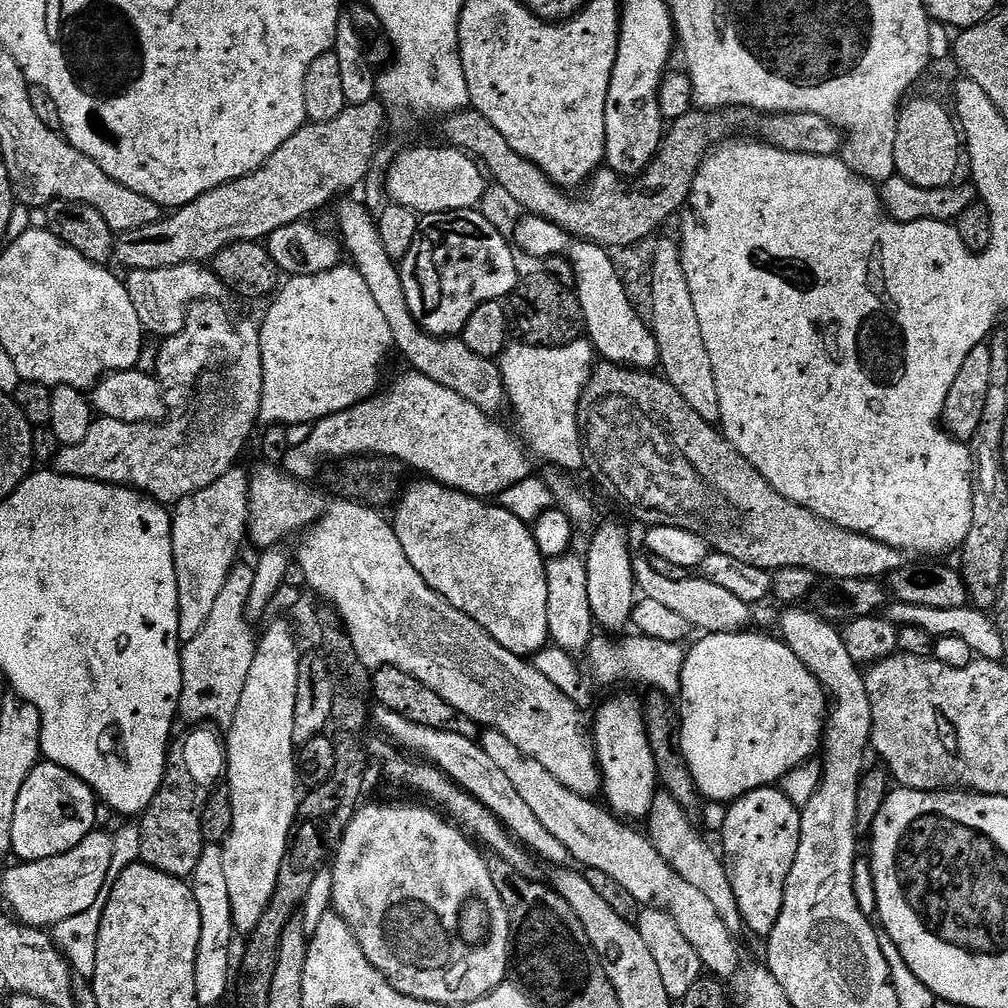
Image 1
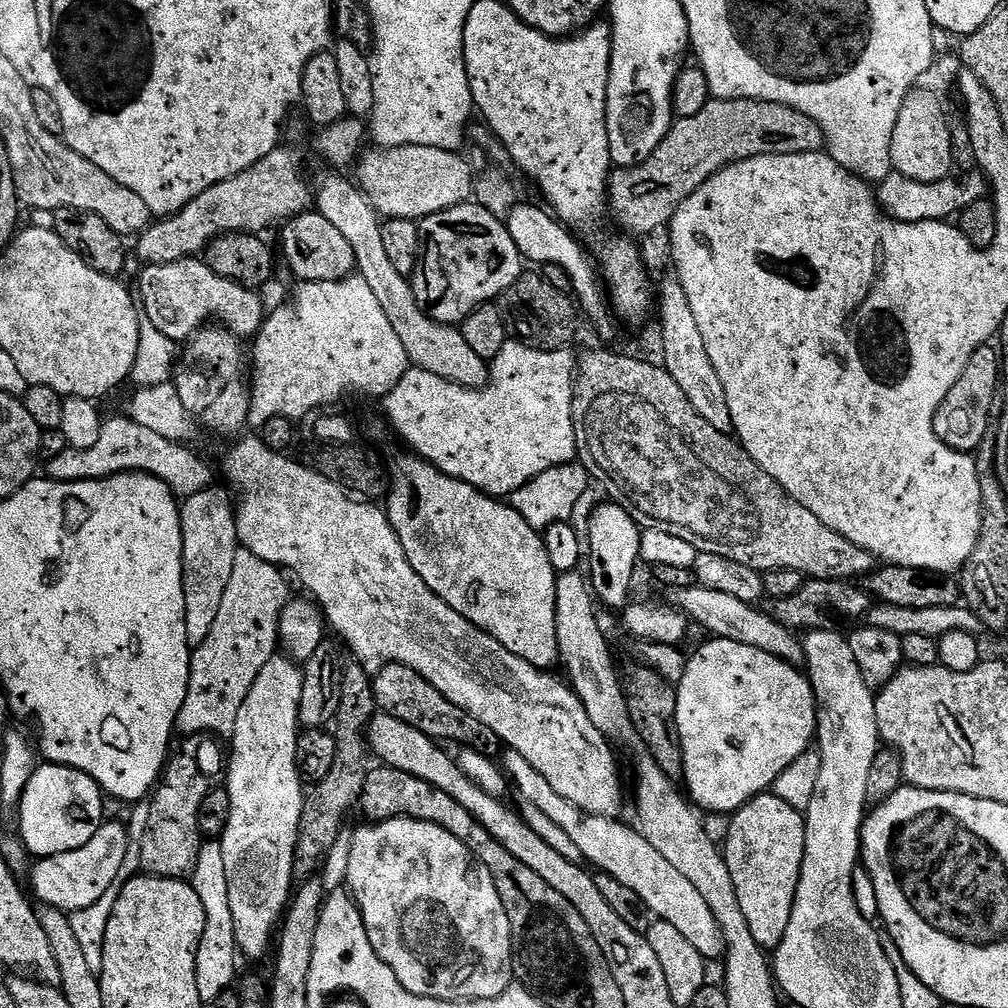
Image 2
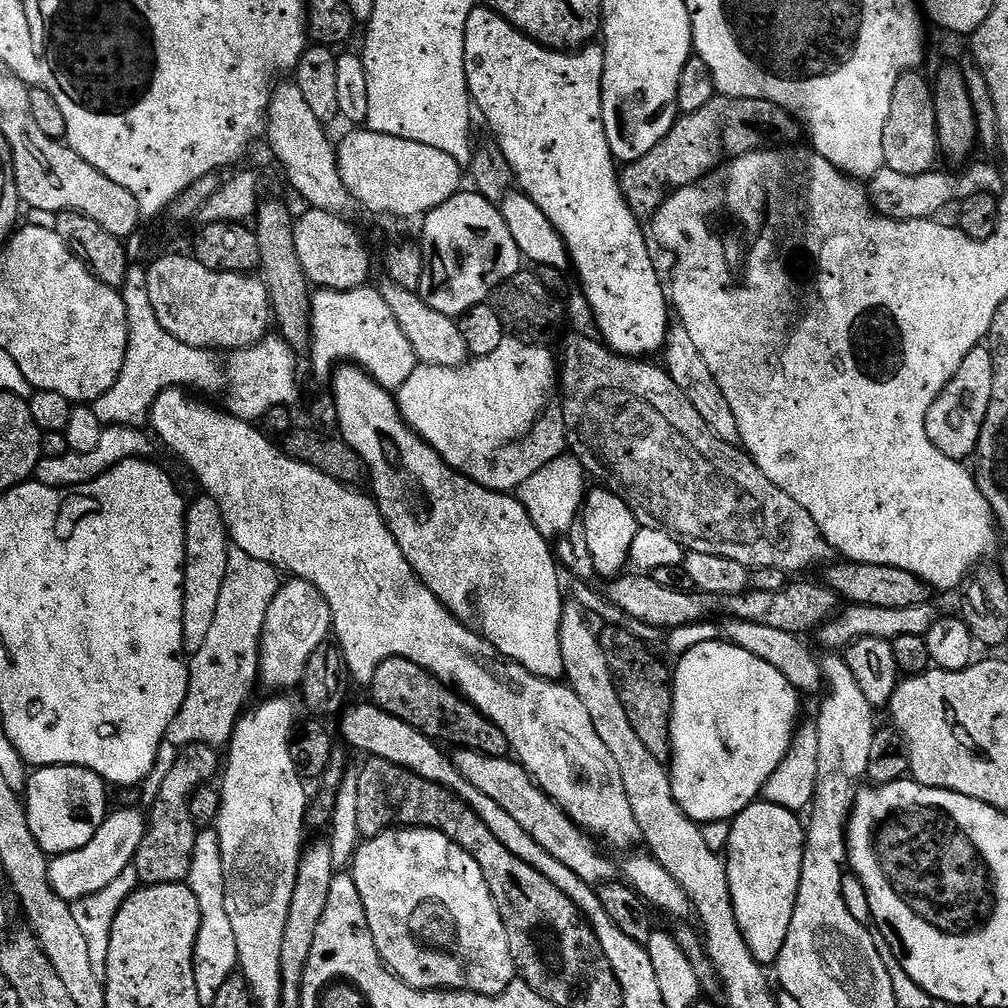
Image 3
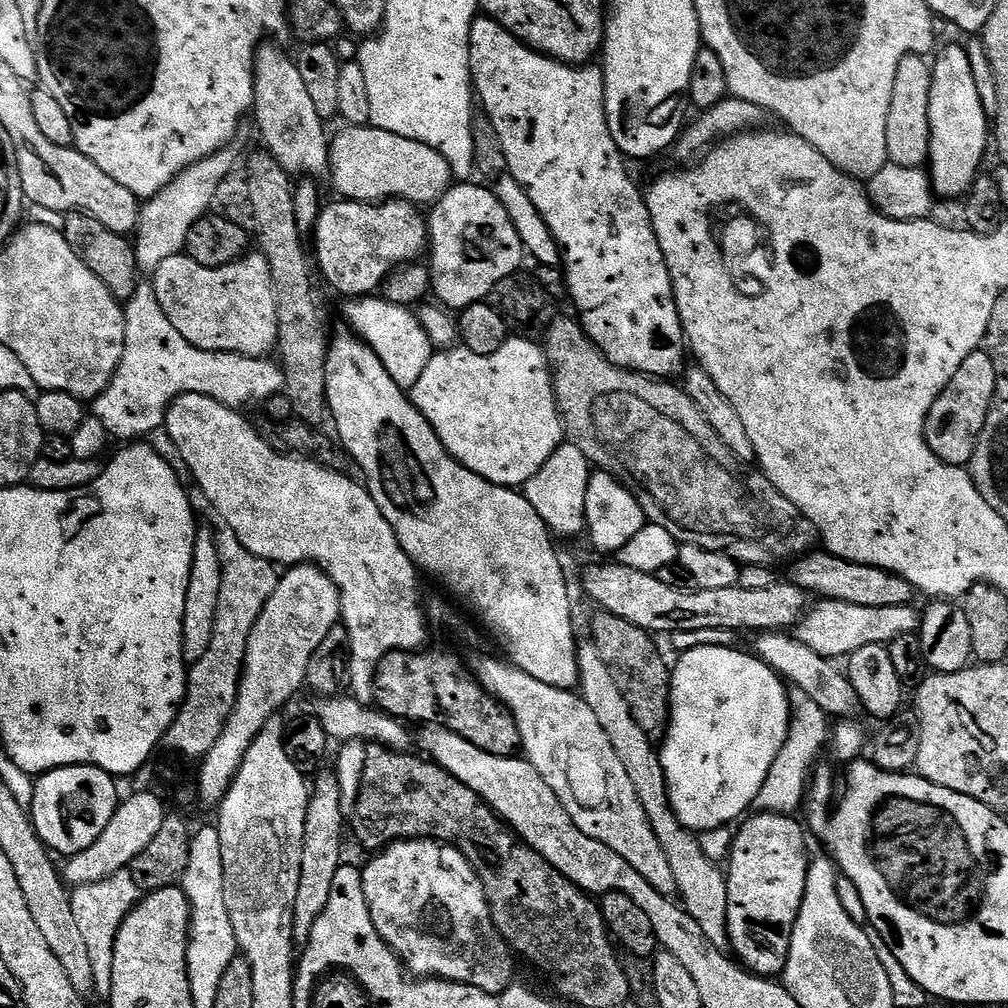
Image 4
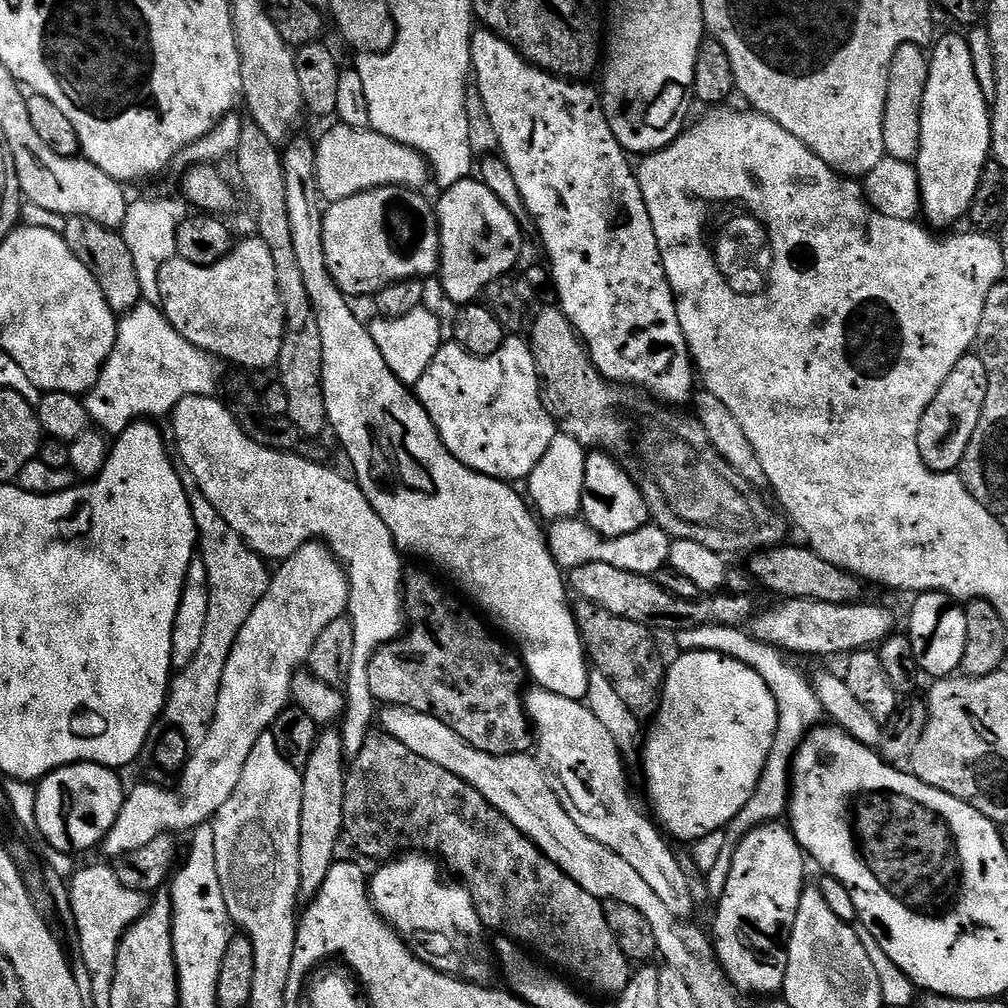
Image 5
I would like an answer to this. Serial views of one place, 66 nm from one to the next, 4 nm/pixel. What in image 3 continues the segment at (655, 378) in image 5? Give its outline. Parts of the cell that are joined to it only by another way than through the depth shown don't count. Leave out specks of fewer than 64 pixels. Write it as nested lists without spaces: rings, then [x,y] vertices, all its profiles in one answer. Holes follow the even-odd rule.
[[[477,6],[472,9],[472,13],[470,14],[470,18],[466,18],[466,38],[464,39],[466,42],[466,50],[464,51],[464,61],[466,62],[466,78],[468,79],[468,94],[472,97],[473,105],[477,109],[480,108],[484,111],[484,116],[488,119],[488,124],[492,127],[492,132],[494,135],[495,143],[500,145],[500,149],[502,150],[502,154],[506,154],[506,162],[510,162],[510,166],[512,167],[512,174],[515,180],[515,183],[518,185],[519,191],[525,192],[532,201],[534,202],[534,206],[538,206],[538,210],[542,210],[542,214],[546,214],[546,218],[550,218],[550,222],[554,226],[554,230],[558,230],[558,234],[560,237],[564,239],[565,246],[568,247],[568,258],[571,264],[571,267],[574,269],[576,267],[576,272],[580,275],[580,288],[584,291],[584,296],[588,299],[588,304],[592,307],[592,316],[596,319],[596,328],[600,333],[598,333],[599,339],[603,341],[603,343],[607,344],[609,348],[612,349],[613,352],[617,352],[619,356],[630,356],[633,358],[643,357],[644,352],[656,352],[659,353],[661,349],[665,347],[668,343],[668,329],[670,327],[670,321],[668,321],[668,312],[670,316],[670,296],[666,291],[666,284],[660,281],[660,272],[656,269],[656,264],[652,261],[652,252],[648,249],[648,240],[649,237],[646,235],[644,237],[644,232],[640,229],[640,224],[642,224],[641,217],[636,216],[631,210],[630,206],[626,202],[626,198],[622,194],[622,190],[620,189],[620,172],[618,171],[618,161],[615,156],[613,156],[612,151],[610,150],[610,142],[606,138],[606,126],[602,122],[602,90],[600,87],[602,86],[602,74],[604,73],[604,49],[601,47],[599,43],[593,42],[579,50],[557,50],[554,48],[544,48],[542,45],[537,42],[537,40],[530,39],[526,34],[522,34],[518,31],[518,29],[513,26],[510,22],[506,22],[502,19],[501,16],[497,14],[494,10],[490,10],[489,8],[485,8],[483,6]]]

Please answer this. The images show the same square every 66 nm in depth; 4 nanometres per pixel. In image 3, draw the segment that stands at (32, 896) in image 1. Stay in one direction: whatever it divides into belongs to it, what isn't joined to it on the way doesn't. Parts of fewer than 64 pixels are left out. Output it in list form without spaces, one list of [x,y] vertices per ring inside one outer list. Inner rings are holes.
[[[120,808],[113,811],[102,822],[98,834],[82,846],[82,850],[67,852],[61,856],[51,857],[48,873],[50,874],[50,886],[61,898],[69,902],[82,899],[83,896],[98,894],[100,890],[106,890],[122,870],[133,867],[138,846],[142,846],[142,838],[146,834],[148,825],[145,813],[136,808]]]

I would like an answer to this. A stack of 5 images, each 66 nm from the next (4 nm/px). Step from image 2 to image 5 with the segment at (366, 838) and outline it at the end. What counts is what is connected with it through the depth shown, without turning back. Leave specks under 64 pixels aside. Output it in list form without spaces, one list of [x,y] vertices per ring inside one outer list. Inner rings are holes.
[[[404,854],[399,858],[393,858],[387,862],[381,863],[379,865],[380,868],[376,873],[371,873],[370,876],[370,895],[372,897],[372,904],[376,907],[376,912],[378,915],[386,921],[390,925],[394,931],[400,936],[400,939],[404,941],[405,944],[411,948],[413,954],[422,961],[423,964],[430,965],[434,970],[438,970],[439,972],[444,972],[448,976],[455,976],[461,980],[470,980],[474,984],[482,984],[485,986],[491,985],[492,981],[492,968],[494,972],[494,948],[490,943],[488,944],[488,936],[489,933],[486,931],[484,927],[484,923],[482,922],[482,918],[478,918],[478,910],[476,909],[476,904],[472,900],[472,896],[468,893],[467,887],[463,883],[456,882],[457,884],[444,884],[444,880],[440,877],[440,868],[441,865],[437,863],[435,859],[431,855],[428,854]]]

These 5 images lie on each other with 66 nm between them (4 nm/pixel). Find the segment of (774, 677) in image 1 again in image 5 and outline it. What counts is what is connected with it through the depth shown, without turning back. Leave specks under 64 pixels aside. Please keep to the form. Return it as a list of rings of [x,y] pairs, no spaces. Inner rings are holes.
[[[685,651],[678,656],[673,664],[667,665],[659,711],[642,744],[644,780],[648,783],[648,800],[652,803],[655,823],[673,841],[695,842],[711,832],[727,829],[738,810],[750,802],[750,794],[754,794],[754,786],[762,778],[770,746],[774,746],[778,702],[774,702],[770,686],[762,682],[762,674],[734,658],[702,651]]]

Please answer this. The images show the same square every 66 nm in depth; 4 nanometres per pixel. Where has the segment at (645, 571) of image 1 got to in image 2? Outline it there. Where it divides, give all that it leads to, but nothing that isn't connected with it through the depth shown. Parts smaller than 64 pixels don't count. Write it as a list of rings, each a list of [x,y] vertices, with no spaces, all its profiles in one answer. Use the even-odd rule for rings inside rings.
[[[699,586],[694,588],[671,589],[670,604],[680,609],[693,625],[701,624],[708,631],[709,637],[730,642],[742,642],[742,646],[754,646],[774,654],[774,658],[785,660],[797,666],[804,663],[804,645],[794,635],[792,629],[782,626],[767,611],[759,612],[756,604],[738,602],[734,594],[721,594],[719,590],[706,590]]]

